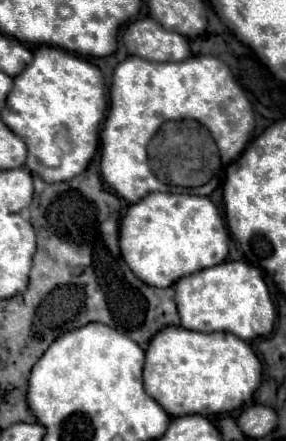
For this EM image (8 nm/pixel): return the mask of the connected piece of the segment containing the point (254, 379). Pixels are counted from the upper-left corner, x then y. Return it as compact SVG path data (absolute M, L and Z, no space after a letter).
M183 326L159 330L149 346L143 370L145 392L169 414L221 414L247 402L261 382L261 362L251 346L229 332L195 332Z

